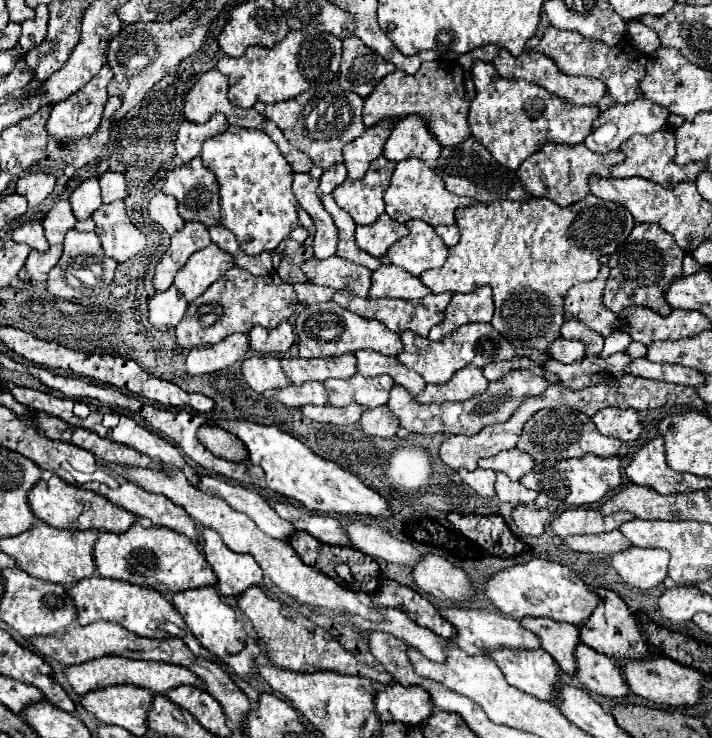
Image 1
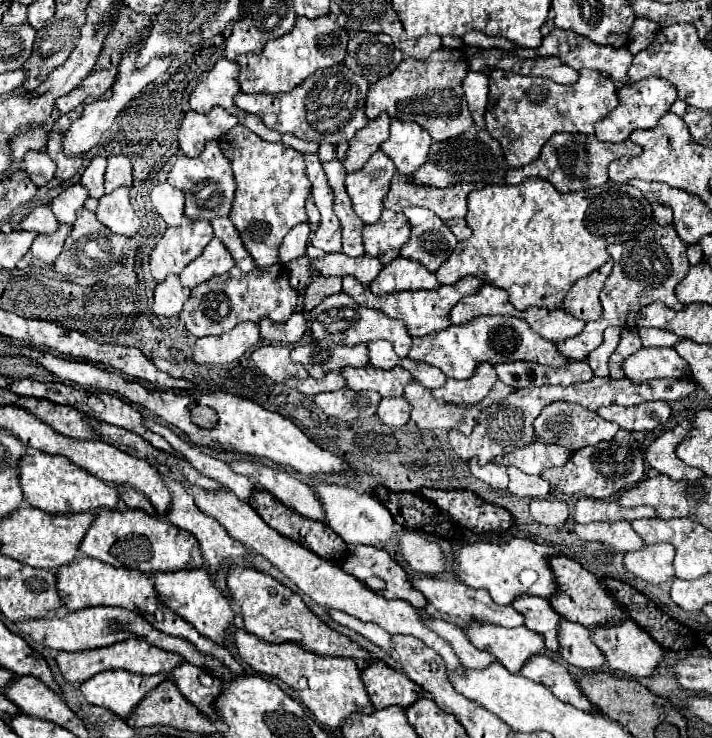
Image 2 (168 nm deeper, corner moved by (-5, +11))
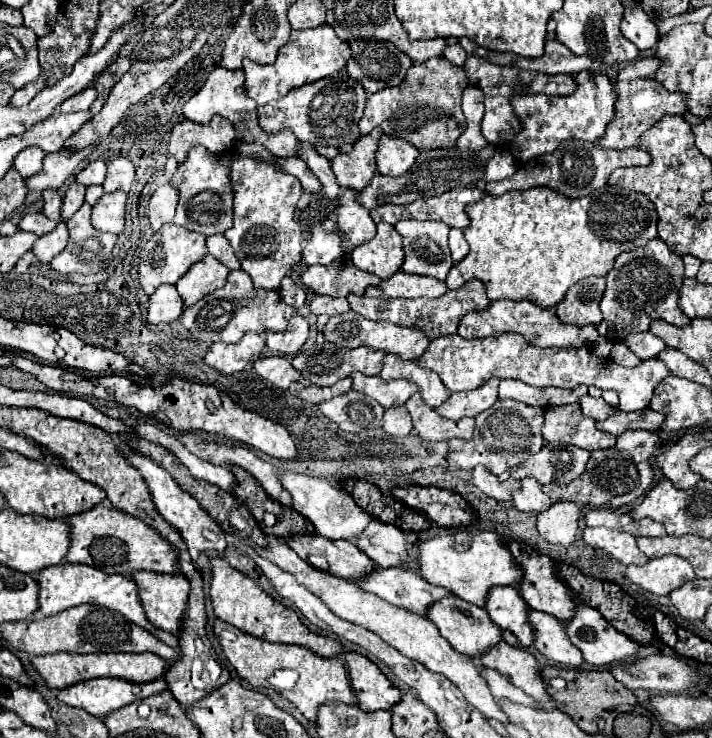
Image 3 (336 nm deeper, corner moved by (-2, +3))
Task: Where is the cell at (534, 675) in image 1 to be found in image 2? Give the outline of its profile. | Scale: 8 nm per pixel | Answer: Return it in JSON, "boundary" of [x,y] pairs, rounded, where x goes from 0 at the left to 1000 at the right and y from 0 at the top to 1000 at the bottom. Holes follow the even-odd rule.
{"boundary":[[[660,847],[652,852],[663,874],[694,888],[716,912],[730,912],[747,888],[767,885],[764,863],[753,855],[725,850],[711,852],[702,847]]]}

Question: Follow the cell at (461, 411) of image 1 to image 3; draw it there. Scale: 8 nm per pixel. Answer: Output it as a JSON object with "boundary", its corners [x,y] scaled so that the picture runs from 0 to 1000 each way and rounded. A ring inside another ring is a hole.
{"boundary":[[[583,533],[572,543],[572,557],[580,565],[580,576],[591,595],[608,595],[608,598],[631,598],[636,592],[659,598],[664,589],[667,570],[664,568],[647,568],[647,570],[631,570],[619,565],[611,554],[605,554],[588,533]]]}

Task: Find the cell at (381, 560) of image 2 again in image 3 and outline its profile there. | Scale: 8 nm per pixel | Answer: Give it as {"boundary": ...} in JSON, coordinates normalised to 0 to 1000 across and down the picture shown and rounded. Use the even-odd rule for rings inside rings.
{"boundary":[[[409,725],[400,730],[406,741],[414,744],[417,752],[423,752],[428,760],[434,760],[440,768],[468,776],[471,782],[482,782],[490,787],[501,787],[507,776],[518,776],[518,771],[527,771],[524,760],[513,755],[496,736],[490,733],[468,733],[456,730],[451,725]]]}

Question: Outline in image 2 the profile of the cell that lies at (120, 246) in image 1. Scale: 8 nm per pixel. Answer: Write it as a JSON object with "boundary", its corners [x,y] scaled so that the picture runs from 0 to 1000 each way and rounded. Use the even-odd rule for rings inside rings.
{"boundary":[[[166,259],[146,264],[140,270],[135,291],[146,308],[152,308],[157,316],[166,316],[166,318],[188,321],[199,308],[199,299],[185,283],[183,270],[166,272]]]}

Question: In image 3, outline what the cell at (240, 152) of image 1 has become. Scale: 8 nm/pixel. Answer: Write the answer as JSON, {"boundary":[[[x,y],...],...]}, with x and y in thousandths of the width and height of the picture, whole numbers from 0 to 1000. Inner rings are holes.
{"boundary":[[[324,207],[324,245],[327,245],[327,259],[330,259],[330,302],[327,308],[316,316],[316,321],[322,324],[333,351],[338,354],[338,364],[355,378],[355,386],[369,389],[369,392],[392,392],[395,378],[400,373],[406,373],[409,362],[417,359],[423,354],[423,310],[420,305],[412,299],[412,289],[414,289],[414,278],[426,262],[423,248],[414,240],[406,240],[395,232],[389,232],[383,224],[358,218],[358,215],[347,215],[347,213],[333,213],[330,207]]]}

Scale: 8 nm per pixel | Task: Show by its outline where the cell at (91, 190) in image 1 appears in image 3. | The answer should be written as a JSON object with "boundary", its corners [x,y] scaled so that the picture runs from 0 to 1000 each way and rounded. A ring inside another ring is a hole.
{"boundary":[[[136,215],[131,221],[125,221],[111,237],[108,237],[108,245],[114,245],[119,253],[125,251],[142,251],[147,245],[147,218],[145,215]]]}

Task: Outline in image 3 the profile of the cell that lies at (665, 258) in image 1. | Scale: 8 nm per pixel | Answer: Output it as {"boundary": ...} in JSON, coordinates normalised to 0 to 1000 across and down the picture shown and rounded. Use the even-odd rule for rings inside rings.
{"boundary":[[[928,324],[912,327],[906,335],[872,343],[864,362],[853,370],[853,392],[844,408],[847,435],[841,438],[841,454],[872,462],[886,451],[912,449],[914,435],[931,432],[948,443],[971,438],[954,419],[954,389],[959,381],[959,354]]]}

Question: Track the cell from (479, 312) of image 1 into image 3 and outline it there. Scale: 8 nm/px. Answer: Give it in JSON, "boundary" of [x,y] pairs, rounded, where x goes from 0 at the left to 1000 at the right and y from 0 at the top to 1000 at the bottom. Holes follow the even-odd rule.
{"boundary":[[[692,408],[684,421],[659,424],[647,432],[645,454],[653,459],[681,459],[681,457],[701,457],[706,451],[729,451],[735,454],[746,467],[751,470],[827,470],[838,462],[838,440],[822,440],[822,443],[805,443],[805,440],[788,440],[782,435],[782,427],[771,419],[754,416],[746,408]]]}

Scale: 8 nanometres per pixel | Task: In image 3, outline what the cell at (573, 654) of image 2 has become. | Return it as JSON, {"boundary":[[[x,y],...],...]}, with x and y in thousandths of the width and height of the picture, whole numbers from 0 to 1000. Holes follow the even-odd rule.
{"boundary":[[[743,825],[743,844],[751,855],[749,877],[765,890],[777,893],[777,898],[788,898],[794,904],[813,904],[819,898],[816,882],[802,874],[794,863],[794,852],[788,852],[788,841],[777,833]]]}

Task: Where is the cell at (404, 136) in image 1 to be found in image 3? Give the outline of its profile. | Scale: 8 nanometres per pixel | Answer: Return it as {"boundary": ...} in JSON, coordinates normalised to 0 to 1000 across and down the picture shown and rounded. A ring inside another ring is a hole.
{"boundary":[[[538,183],[535,191],[532,191],[532,202],[527,207],[529,234],[560,240],[560,237],[574,232],[586,207],[588,205],[580,202],[580,196],[574,196],[572,191]]]}

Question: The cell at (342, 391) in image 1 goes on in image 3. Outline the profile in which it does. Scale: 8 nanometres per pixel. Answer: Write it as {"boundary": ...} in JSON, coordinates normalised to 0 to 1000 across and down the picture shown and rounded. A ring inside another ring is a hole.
{"boundary":[[[496,505],[496,527],[507,530],[527,543],[532,543],[541,554],[569,549],[572,541],[588,530],[588,524],[574,514],[558,514],[558,516],[538,516],[535,511],[518,511],[507,505]]]}

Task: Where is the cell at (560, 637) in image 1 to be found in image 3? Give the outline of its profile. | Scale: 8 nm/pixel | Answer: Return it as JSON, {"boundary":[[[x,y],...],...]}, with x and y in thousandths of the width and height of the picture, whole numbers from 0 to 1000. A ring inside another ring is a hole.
{"boundary":[[[698,793],[687,798],[681,812],[681,828],[701,852],[715,852],[718,858],[723,858],[735,877],[743,877],[749,871],[749,852],[740,839],[743,822],[735,817],[723,795]]]}

